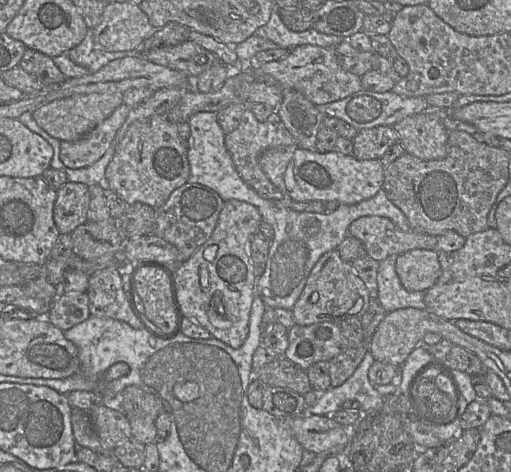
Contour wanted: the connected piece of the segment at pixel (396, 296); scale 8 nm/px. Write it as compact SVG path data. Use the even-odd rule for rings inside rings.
M391 255L379 262L378 300L387 313L403 308L426 309L425 291L408 291L403 287L395 269L397 256Z

